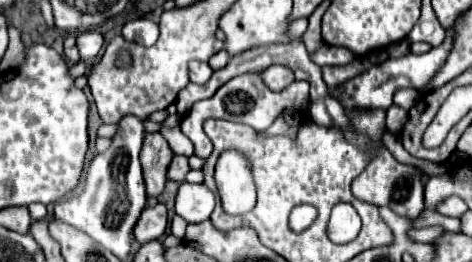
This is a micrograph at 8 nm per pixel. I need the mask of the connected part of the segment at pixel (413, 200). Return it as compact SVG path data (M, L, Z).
M380 149L380 153L372 159L372 163L366 167L362 175L358 175L352 183L352 193L368 203L374 203L378 207L390 207L398 215L406 217L418 217L424 209L424 177L428 177L420 167L398 163L390 151Z

